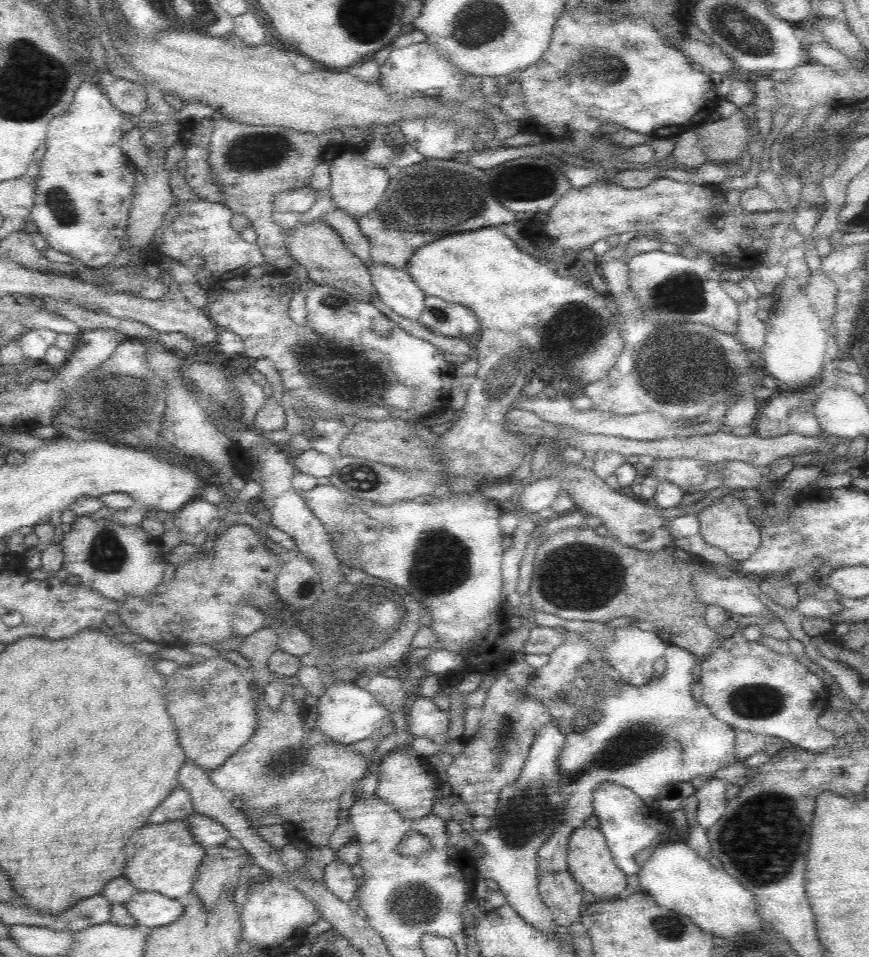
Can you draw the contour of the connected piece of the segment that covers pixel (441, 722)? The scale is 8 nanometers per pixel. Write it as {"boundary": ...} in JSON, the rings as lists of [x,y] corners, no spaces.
{"boundary":[[[415,696],[411,698],[406,708],[407,724],[405,729],[411,733],[411,738],[428,738],[435,736],[447,736],[449,732],[449,711],[441,710],[430,697]]]}

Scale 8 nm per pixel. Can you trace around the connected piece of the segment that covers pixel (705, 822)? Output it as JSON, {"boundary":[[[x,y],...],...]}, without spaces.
{"boundary":[[[714,776],[695,791],[698,801],[697,824],[702,828],[708,829],[714,826],[724,814],[728,801],[726,799],[726,785],[725,781]]]}

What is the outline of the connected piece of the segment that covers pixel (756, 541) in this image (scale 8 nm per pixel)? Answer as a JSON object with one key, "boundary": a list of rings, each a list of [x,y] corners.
{"boundary":[[[727,490],[730,492],[726,496],[720,496],[720,500],[716,499],[712,505],[698,511],[699,533],[704,537],[708,546],[724,549],[724,552],[728,553],[732,560],[746,561],[760,546],[760,529],[750,520],[749,504],[742,500],[745,490]]]}

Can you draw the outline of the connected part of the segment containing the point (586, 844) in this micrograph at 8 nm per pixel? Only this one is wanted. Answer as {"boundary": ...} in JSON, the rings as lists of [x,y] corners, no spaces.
{"boundary":[[[582,825],[570,835],[567,850],[567,870],[578,882],[582,891],[591,892],[596,899],[614,899],[626,888],[627,877],[614,863],[600,827]]]}

